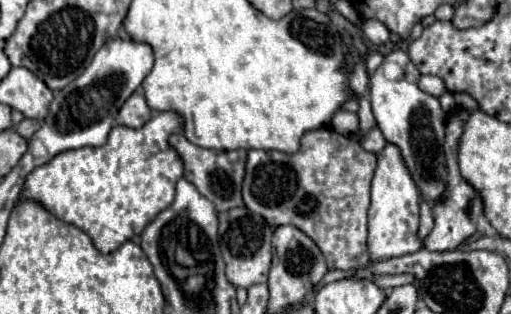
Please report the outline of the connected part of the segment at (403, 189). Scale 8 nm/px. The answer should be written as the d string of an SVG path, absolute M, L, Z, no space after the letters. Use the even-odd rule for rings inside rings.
M385 145L377 155L377 169L371 181L371 207L369 207L369 257L371 261L391 259L415 253L423 247L423 241L417 237L419 229L419 189L415 187L403 157L395 145Z

